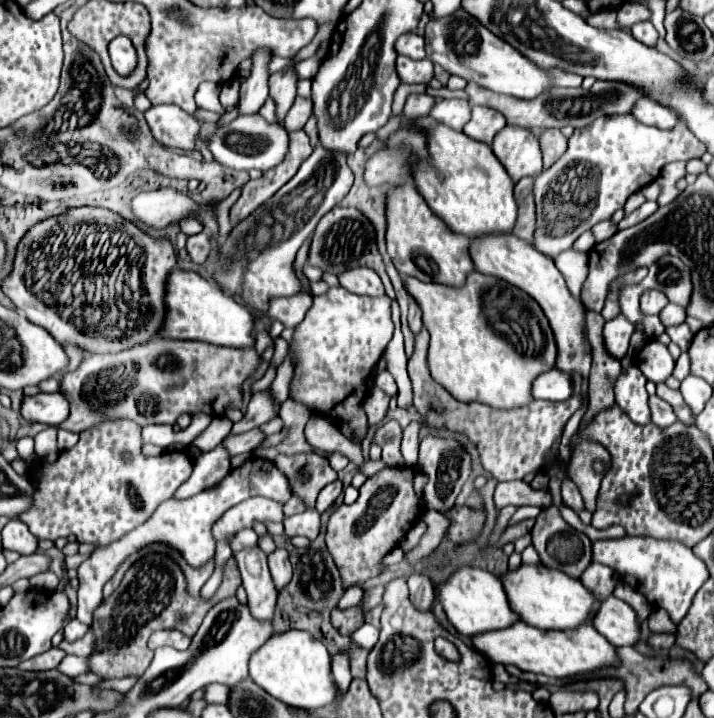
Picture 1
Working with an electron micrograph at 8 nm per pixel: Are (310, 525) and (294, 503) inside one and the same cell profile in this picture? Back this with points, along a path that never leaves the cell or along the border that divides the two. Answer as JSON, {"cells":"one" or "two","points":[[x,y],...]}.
{"cells":"two","points":[[284,519],[295,516],[296,514],[301,514],[302,512],[305,512],[307,509]]}

